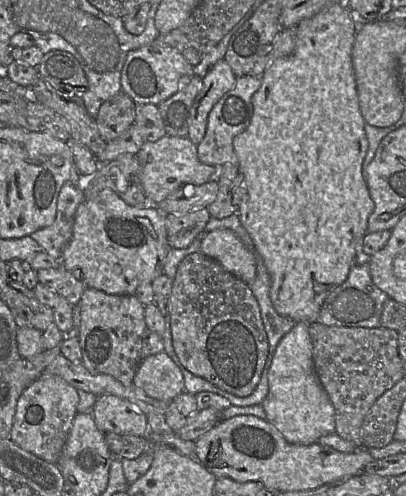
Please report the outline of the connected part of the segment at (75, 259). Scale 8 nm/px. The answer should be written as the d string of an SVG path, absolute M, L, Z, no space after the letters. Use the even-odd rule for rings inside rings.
M104 189L78 206L72 238L62 253L60 264L80 279L86 288L110 295L134 295L139 285L152 283L164 273L164 261L171 249L167 240L165 216L153 208L132 207L112 190Z

